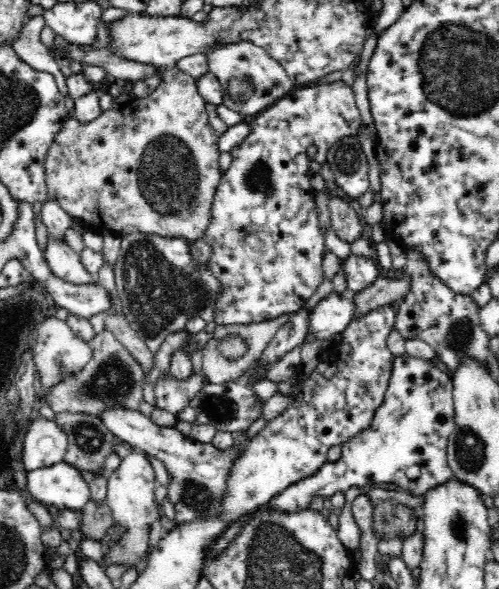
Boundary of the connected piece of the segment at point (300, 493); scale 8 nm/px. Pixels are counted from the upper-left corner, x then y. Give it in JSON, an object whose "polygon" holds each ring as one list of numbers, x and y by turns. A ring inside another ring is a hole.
{"polygon":[[408,353,394,355,382,404,378,405,374,411,370,424,364,430,360,430,342,442,341,455,336,462,326,461,310,478,288,486,284,492,280,492,266,505,270,509,280,509,284,512,295,511,309,507,311,496,320,497,320,494,323,494,329,498,333,492,348,490,350,486,366,486,366,484,376,482,394,482,412,495,424,496,434,486,440,486,446,484,448,480,453,480,453,472,447,459,447,442,455,429,454,415,452,376,434,367,426,359],[410,466,420,468,417,478,408,478,406,470]]}

